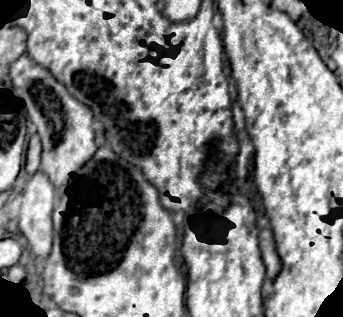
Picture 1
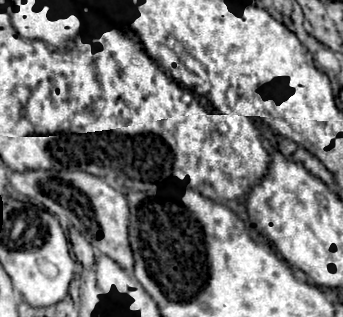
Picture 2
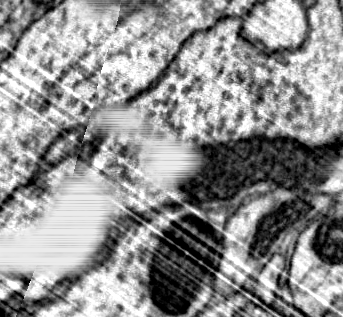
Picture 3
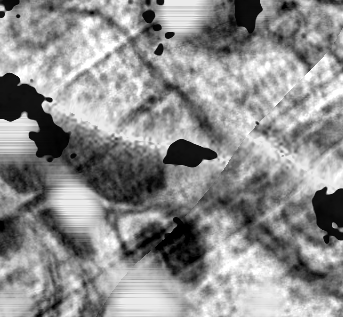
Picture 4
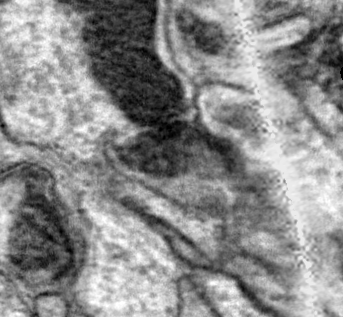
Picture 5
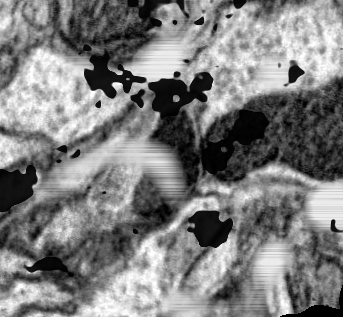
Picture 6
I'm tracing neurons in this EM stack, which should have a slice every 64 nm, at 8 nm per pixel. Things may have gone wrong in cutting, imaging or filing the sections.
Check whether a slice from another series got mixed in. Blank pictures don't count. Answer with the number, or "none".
none

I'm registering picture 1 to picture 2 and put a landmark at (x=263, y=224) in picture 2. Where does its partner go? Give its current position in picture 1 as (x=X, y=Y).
(x=188, y=258)

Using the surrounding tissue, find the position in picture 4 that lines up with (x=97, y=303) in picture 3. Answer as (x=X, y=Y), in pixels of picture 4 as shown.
(x=261, y=278)

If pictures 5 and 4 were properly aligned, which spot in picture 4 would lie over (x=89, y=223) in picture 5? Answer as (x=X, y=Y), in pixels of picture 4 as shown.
(x=206, y=76)

